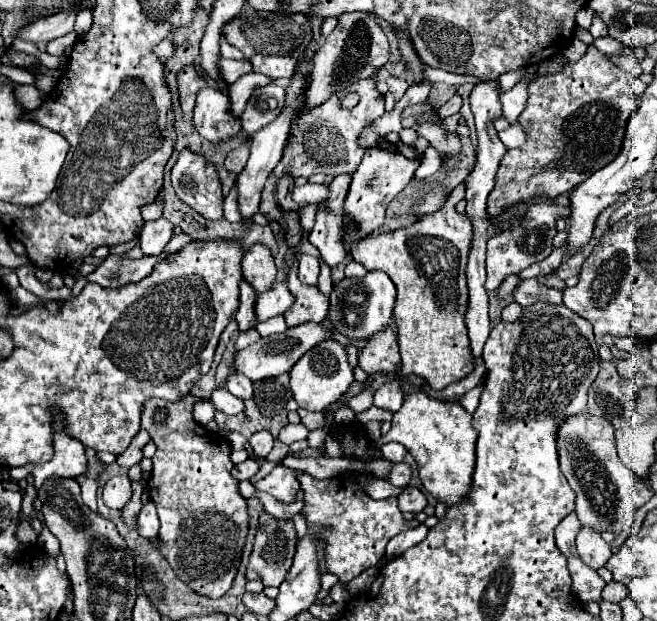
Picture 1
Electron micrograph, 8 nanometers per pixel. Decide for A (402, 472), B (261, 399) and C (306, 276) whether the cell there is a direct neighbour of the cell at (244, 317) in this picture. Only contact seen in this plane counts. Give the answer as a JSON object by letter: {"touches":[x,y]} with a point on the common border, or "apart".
{"A":"apart","B":"apart","C":"apart"}

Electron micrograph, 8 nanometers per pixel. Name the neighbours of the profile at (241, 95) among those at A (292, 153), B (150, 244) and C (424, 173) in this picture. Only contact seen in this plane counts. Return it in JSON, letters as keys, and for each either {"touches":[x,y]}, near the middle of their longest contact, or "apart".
{"A":"apart","B":"apart","C":"apart"}

